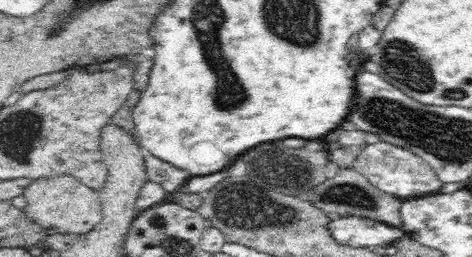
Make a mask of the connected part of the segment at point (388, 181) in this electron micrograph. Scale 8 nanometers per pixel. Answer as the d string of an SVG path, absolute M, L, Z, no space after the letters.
M372 141L364 144L356 154L353 154L352 170L364 176L370 185L401 200L420 198L439 193L442 182L438 180L430 165L424 158L414 153L383 141Z

